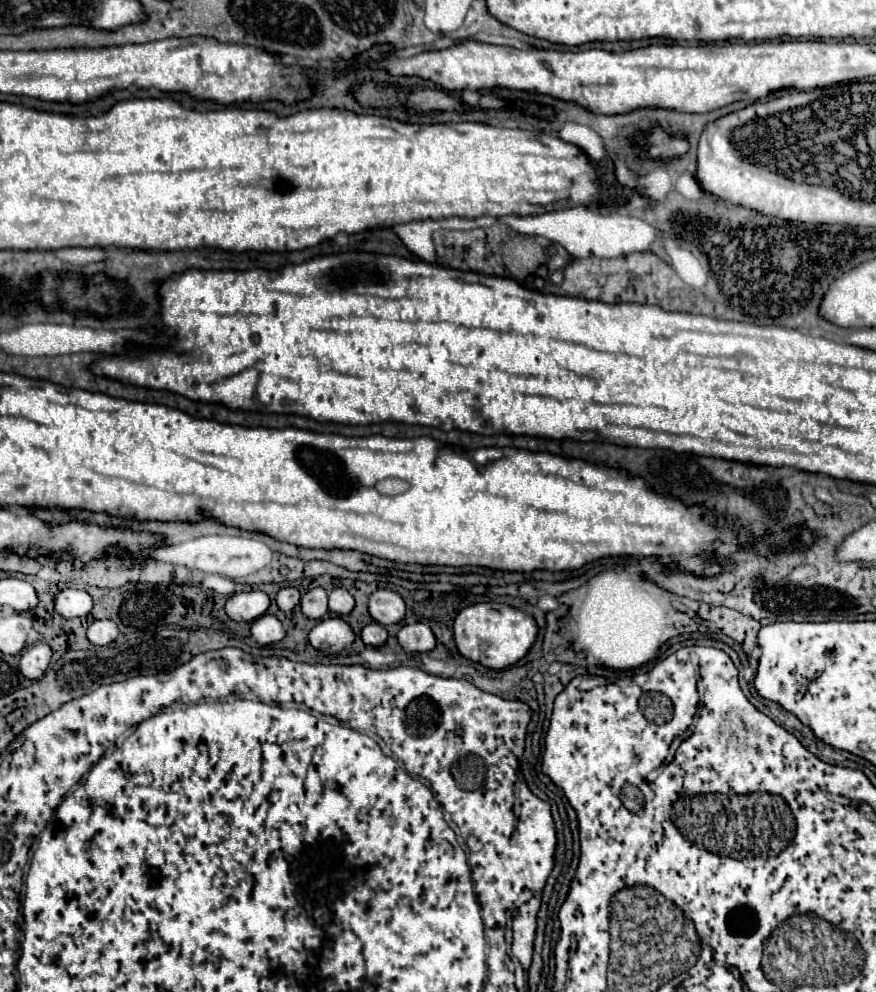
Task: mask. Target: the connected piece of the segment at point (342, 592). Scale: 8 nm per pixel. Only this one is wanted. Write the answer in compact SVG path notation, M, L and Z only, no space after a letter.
M332 589L328 595L328 607L336 615L348 615L354 607L354 597L346 589Z

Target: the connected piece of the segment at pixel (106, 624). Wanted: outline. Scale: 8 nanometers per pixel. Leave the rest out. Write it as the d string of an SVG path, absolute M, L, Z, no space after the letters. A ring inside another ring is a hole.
M98 619L88 625L86 637L92 645L110 645L118 637L118 627L110 619Z

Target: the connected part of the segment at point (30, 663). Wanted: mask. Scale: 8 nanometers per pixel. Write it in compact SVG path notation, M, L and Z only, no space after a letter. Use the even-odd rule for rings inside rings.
M36 643L22 651L20 673L28 679L40 679L48 669L52 659L52 649L46 643Z

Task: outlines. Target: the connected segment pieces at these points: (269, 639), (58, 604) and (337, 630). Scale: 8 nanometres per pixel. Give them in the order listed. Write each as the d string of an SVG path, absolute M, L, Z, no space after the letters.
M262 615L252 623L252 637L260 643L260 645L268 645L268 643L278 643L284 639L284 627L282 623L274 617L274 615Z
M64 589L64 591L58 591L54 595L54 609L62 617L66 617L66 619L84 617L92 609L92 599L90 599L90 595L86 591L80 591L80 589Z
M332 617L332 619L322 619L310 631L308 639L310 639L310 645L318 651L338 653L354 641L354 633L352 633L352 629L346 621L342 621L338 617Z

